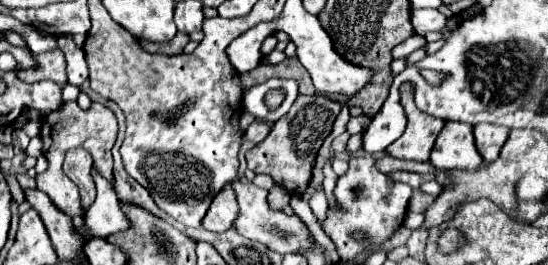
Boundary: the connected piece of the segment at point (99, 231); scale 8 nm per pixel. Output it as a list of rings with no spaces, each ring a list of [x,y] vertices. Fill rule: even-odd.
[[[95,167],[91,173],[97,185],[96,199],[86,211],[83,227],[75,229],[83,241],[89,241],[91,237],[107,237],[129,227],[129,221],[125,221],[125,215],[119,211],[121,207],[111,183],[105,181]]]

